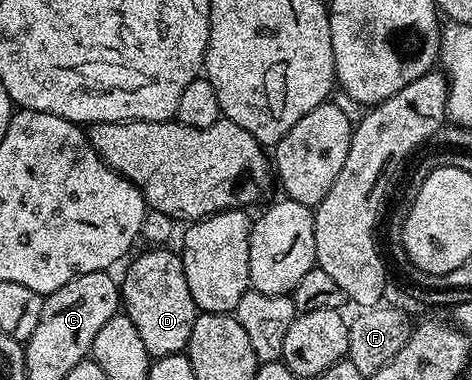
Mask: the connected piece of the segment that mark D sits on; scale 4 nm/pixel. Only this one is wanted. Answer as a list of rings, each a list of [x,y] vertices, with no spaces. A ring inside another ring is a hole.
[[[146,248],[120,278],[120,306],[136,324],[136,332],[151,359],[183,353],[192,336],[192,324],[200,313],[198,305],[188,292],[184,264],[170,248]]]

